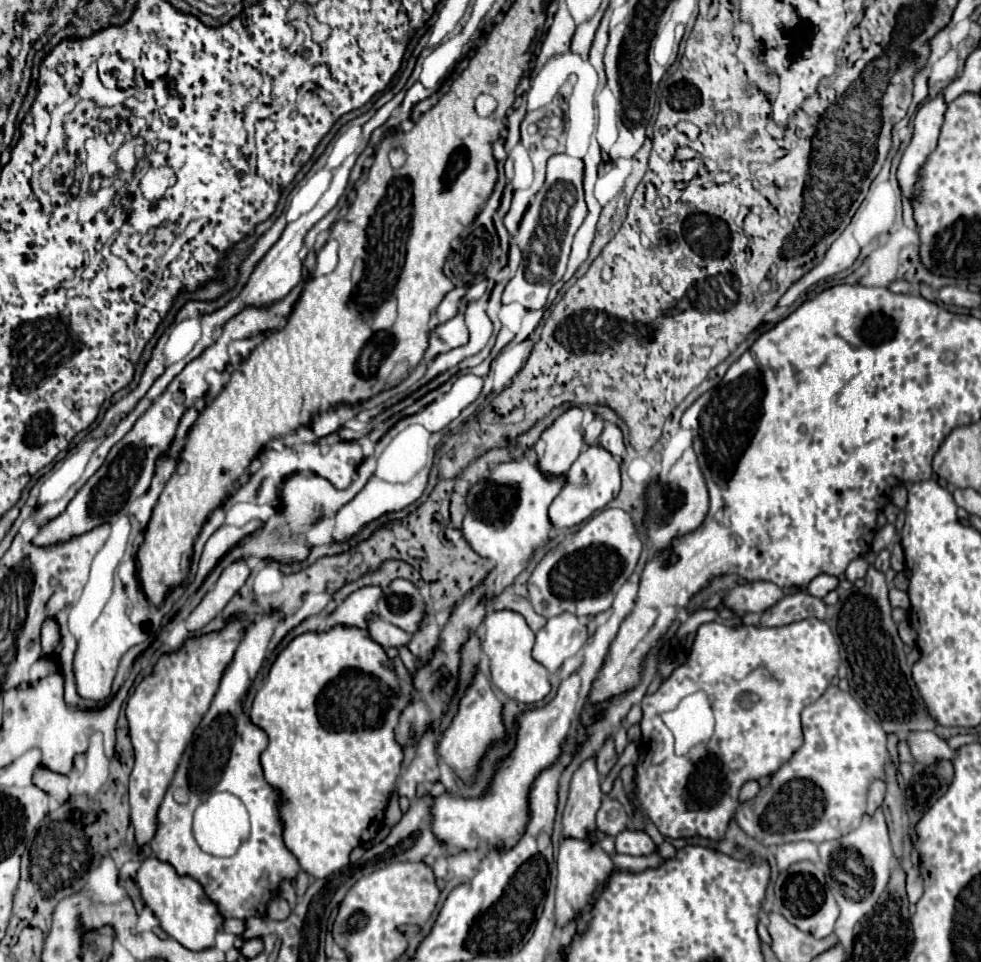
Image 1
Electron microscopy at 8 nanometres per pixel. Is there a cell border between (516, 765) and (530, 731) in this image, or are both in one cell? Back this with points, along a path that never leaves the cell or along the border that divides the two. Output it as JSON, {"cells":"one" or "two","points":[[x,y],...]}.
{"cells":"one","points":[[522,748]]}

